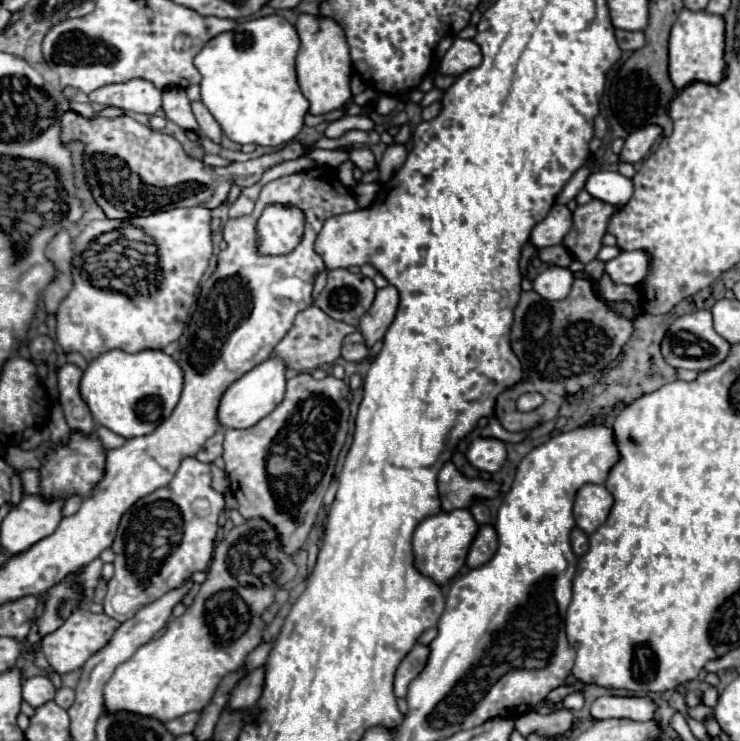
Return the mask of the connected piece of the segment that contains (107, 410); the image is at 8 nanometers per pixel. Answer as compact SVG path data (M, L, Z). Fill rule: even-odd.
M110 350L94 358L80 380L80 396L88 404L94 422L124 438L150 434L156 428L156 420L160 424L172 414L180 400L180 392L182 370L178 362L162 350L142 350L136 354Z

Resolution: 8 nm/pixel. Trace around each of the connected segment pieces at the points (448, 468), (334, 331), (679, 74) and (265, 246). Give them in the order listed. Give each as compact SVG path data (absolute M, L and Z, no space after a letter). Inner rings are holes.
M446 462L438 474L438 492L442 510L452 512L458 508L468 508L472 502L472 494L478 494L480 498L496 498L500 494L500 486L492 480L464 478L452 462Z
M310 306L310 308L302 310L302 314L296 316L294 326L290 328L290 332L274 348L274 356L280 358L286 364L288 370L296 370L296 372L306 370L306 372L310 372L314 368L320 368L322 364L334 364L340 358L342 338L346 334L354 332L354 330L356 330L354 326L332 320L328 314L318 310L318 306Z
M682 10L670 32L670 80L676 90L694 82L718 84L724 76L724 20L706 12Z
M270 204L256 222L256 250L262 256L290 254L304 234L304 214L296 206Z

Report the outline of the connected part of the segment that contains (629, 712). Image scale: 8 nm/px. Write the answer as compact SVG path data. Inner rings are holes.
M604 696L592 704L590 714L594 720L628 718L634 722L648 722L654 716L654 710L656 710L656 704L650 698Z

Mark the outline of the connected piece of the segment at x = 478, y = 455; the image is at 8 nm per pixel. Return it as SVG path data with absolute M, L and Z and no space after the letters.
M478 438L470 442L466 450L466 458L478 470L496 472L506 460L506 446L504 442L494 438Z

